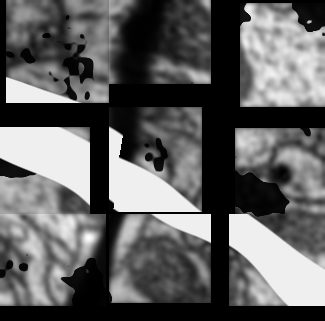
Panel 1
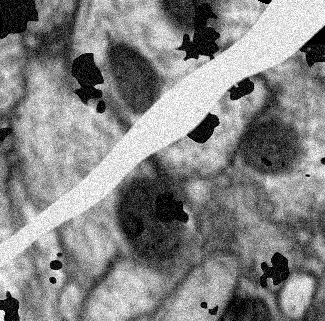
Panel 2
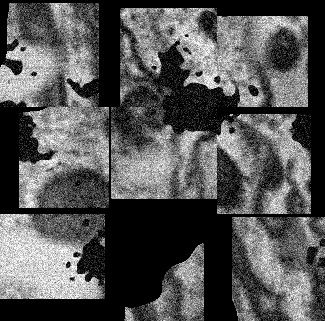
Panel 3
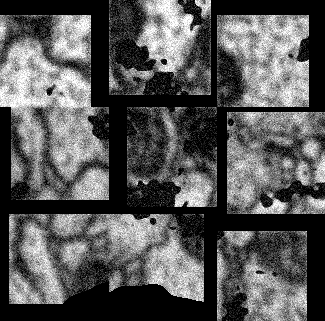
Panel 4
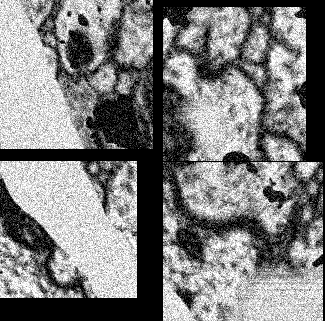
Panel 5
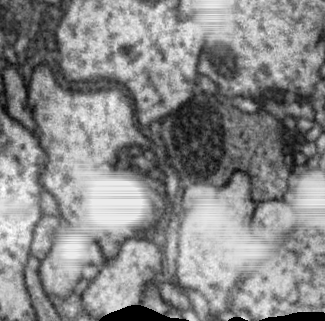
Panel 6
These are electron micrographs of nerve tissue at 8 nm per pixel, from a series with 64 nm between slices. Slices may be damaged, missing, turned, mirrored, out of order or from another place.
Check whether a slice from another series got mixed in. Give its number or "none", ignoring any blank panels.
3

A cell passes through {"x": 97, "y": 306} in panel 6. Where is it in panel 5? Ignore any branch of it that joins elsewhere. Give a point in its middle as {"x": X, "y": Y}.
{"x": 148, "y": 22}

